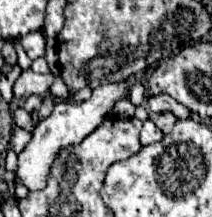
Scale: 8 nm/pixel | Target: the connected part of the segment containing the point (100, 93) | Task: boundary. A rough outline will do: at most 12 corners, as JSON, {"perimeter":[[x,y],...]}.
{"perimeter":[[126,82],[98,86],[82,104],[58,102],[18,154],[16,182],[46,186],[58,152],[82,142]]}

